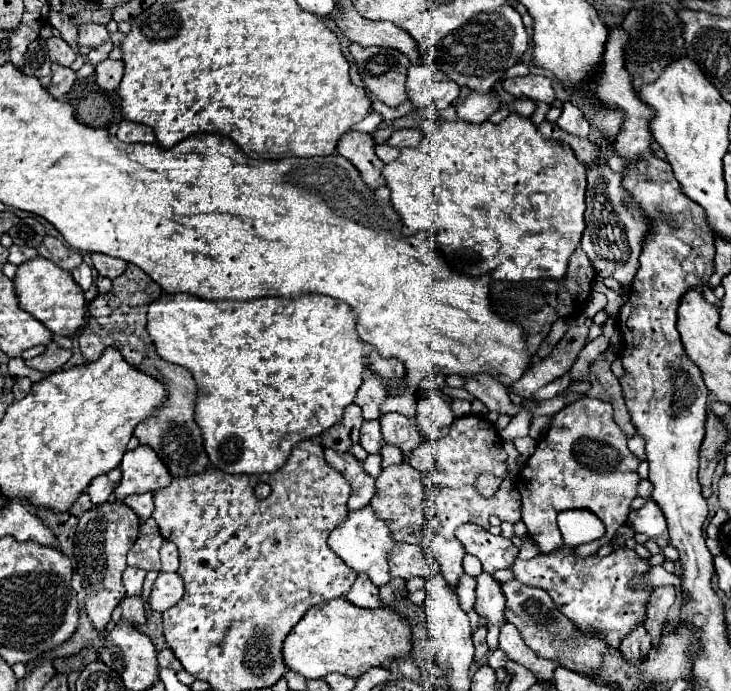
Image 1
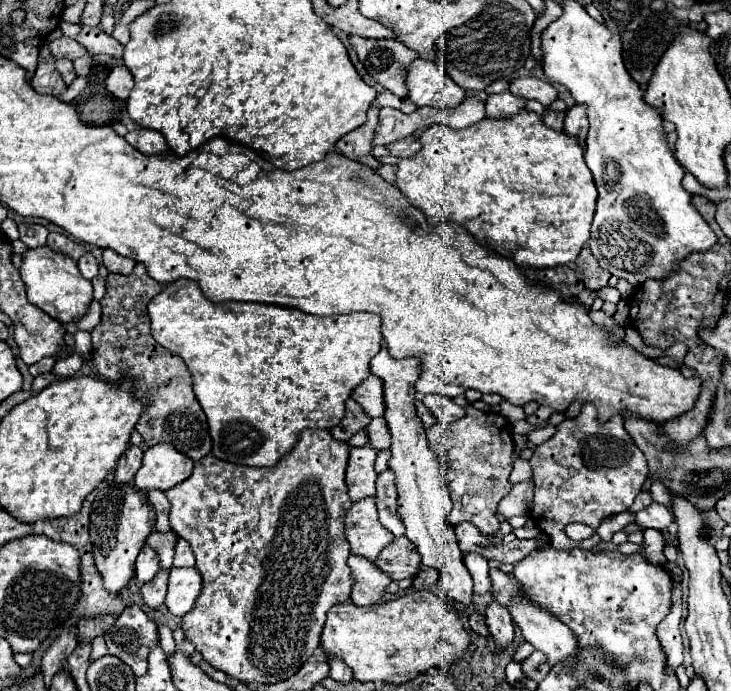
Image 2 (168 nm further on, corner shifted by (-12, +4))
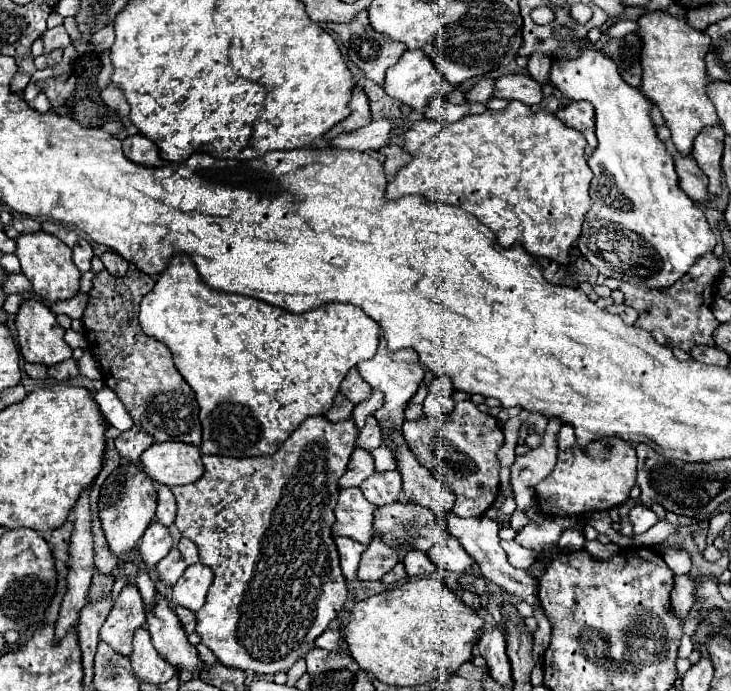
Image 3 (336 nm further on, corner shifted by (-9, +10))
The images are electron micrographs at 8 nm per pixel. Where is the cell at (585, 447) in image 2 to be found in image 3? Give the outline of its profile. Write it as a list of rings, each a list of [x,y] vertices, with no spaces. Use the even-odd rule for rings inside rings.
[[[563,425],[557,433],[559,443],[559,459],[555,469],[537,485],[537,509],[543,515],[553,517],[587,517],[593,511],[607,511],[615,505],[621,505],[629,499],[629,491],[635,485],[635,473],[637,473],[637,455],[633,445],[627,441],[621,441],[621,437],[601,437],[601,441],[595,441],[595,445],[579,447],[577,437],[573,433],[573,425]]]

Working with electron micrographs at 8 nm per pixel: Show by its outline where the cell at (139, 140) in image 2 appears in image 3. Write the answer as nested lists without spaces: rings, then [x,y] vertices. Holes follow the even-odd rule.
[[[129,135],[123,139],[123,151],[127,159],[139,163],[139,165],[149,165],[149,167],[161,167],[165,161],[159,155],[159,149],[153,141],[149,141],[145,135]]]

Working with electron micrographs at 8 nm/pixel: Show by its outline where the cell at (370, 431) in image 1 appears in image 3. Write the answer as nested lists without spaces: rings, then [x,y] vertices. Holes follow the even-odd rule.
[[[369,415],[365,427],[359,431],[357,447],[365,449],[365,451],[373,451],[373,449],[377,449],[381,443],[383,443],[383,437],[381,437],[381,429],[379,429],[379,425],[377,425],[377,419],[375,419],[373,415]]]

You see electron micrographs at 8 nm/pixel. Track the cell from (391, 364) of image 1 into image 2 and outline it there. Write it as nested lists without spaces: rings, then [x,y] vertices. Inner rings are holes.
[[[382,347],[380,353],[370,361],[370,371],[384,383],[384,419],[392,435],[390,469],[396,473],[398,517],[406,527],[404,535],[416,545],[422,563],[438,571],[438,585],[446,596],[458,605],[468,607],[472,603],[472,577],[462,563],[462,551],[456,543],[456,535],[446,523],[446,515],[452,505],[450,495],[442,481],[440,463],[436,463],[436,455],[432,455],[432,449],[428,447],[424,427],[414,409],[414,385],[420,377],[420,367],[422,363],[416,357],[406,357],[400,361],[392,359],[386,347]]]

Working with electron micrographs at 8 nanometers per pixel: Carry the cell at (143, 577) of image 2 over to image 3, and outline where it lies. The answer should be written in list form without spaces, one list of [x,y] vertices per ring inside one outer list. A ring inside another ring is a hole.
[[[151,523],[139,541],[139,553],[147,567],[155,567],[171,549],[173,539],[161,523]]]

